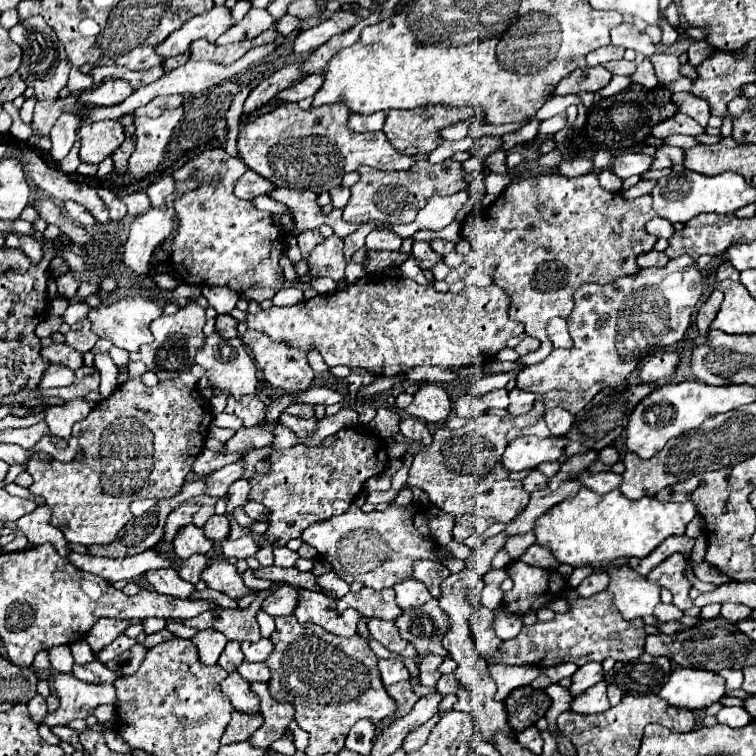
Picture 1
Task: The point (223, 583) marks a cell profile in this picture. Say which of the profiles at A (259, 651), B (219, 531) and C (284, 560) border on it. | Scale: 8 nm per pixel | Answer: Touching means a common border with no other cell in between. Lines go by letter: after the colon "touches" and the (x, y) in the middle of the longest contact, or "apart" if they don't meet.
A: apart
B: apart
C: apart

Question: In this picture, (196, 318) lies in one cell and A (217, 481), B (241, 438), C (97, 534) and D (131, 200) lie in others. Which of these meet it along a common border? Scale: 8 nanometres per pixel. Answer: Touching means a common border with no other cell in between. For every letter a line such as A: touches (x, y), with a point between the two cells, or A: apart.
A: apart
B: apart
C: touches (179, 374)
D: apart

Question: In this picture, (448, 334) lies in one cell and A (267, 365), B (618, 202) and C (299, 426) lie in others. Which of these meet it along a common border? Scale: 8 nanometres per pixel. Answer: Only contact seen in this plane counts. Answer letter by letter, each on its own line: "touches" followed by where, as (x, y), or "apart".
A: touches (278, 341)
B: touches (508, 307)
C: apart

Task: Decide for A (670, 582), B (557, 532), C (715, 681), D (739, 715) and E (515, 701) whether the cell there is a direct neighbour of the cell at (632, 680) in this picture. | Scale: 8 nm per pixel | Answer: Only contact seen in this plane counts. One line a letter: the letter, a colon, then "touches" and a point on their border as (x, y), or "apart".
A: apart
B: apart
C: touches (667, 679)
D: apart
E: apart

